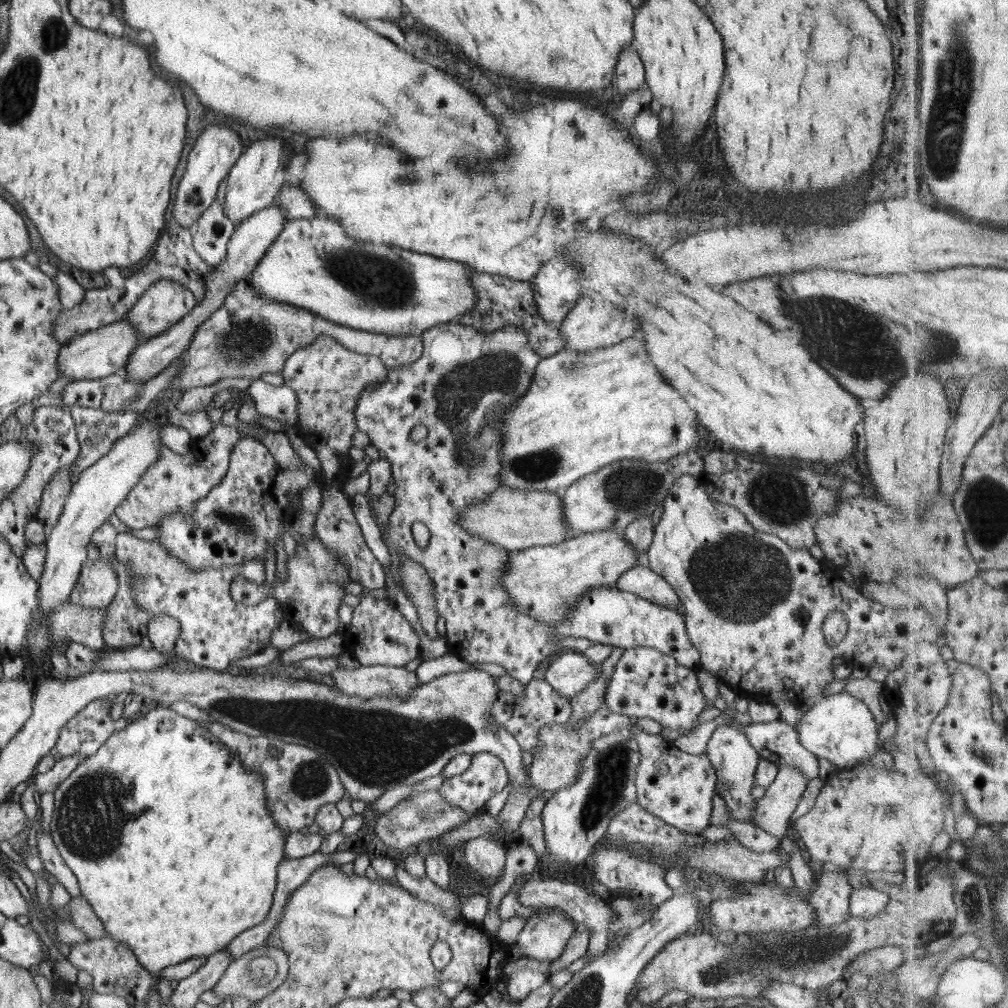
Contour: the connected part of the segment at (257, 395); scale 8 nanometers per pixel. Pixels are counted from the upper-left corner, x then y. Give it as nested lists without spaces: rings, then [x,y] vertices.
[[[258,378],[245,392],[253,398],[256,410],[262,416],[269,416],[297,428],[300,420],[297,413],[299,398],[288,385],[273,386]]]

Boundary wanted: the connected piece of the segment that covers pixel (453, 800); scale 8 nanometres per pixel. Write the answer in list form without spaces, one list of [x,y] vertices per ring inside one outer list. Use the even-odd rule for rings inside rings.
[[[482,752],[473,755],[472,762],[462,774],[453,777],[448,777],[442,787],[440,787],[439,793],[441,797],[449,802],[449,805],[460,807],[467,813],[476,814],[480,810],[484,810],[486,802],[502,792],[506,786],[508,786],[509,772],[505,767],[505,764],[495,754]]]

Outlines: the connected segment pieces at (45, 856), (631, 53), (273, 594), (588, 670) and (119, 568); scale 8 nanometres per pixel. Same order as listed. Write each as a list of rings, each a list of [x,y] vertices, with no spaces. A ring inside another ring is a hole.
[[[38,820],[38,844],[40,859],[43,860],[45,870],[55,877],[71,896],[81,896],[81,890],[73,870],[64,862],[52,840],[51,834],[40,829]]]
[[[634,42],[627,44],[618,57],[615,66],[616,86],[621,97],[626,100],[630,95],[640,90],[645,81],[645,68]]]
[[[317,536],[300,537],[294,556],[286,560],[286,580],[276,580],[270,588],[268,584],[256,584],[236,575],[230,594],[236,603],[254,606],[264,599],[274,598],[283,612],[283,619],[300,627],[311,640],[322,639],[336,633],[338,628],[338,609],[343,603],[344,587],[353,582],[348,575],[347,566],[343,565],[336,553],[333,553]]]
[[[559,652],[546,670],[548,684],[565,697],[580,694],[595,680],[599,667],[590,663],[582,652]]]
[[[116,560],[114,572],[118,576],[118,589],[112,603],[106,608],[102,634],[107,648],[112,650],[138,647],[148,633],[150,616],[136,606],[130,588],[130,574],[125,562]]]

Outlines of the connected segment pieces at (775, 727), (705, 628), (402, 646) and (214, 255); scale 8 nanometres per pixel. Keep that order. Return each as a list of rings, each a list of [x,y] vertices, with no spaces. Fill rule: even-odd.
[[[784,720],[769,723],[750,723],[742,731],[761,758],[782,765],[796,767],[808,780],[818,777],[818,758],[801,745],[796,729]]]
[[[687,474],[676,479],[663,505],[664,512],[647,548],[646,566],[664,578],[680,597],[688,640],[700,654],[699,666],[730,686],[737,696],[771,704],[784,700],[796,705],[815,696],[816,702],[828,683],[835,680],[834,659],[859,659],[881,675],[896,670],[910,647],[918,650],[922,642],[943,643],[945,640],[936,616],[925,606],[895,598],[880,604],[865,597],[846,586],[838,574],[812,557],[808,549],[792,548],[779,536],[757,531],[740,509],[710,497],[698,476]],[[835,612],[844,614],[848,630],[846,637],[830,648],[826,646],[822,626]]]
[[[365,590],[358,599],[348,627],[352,645],[348,647],[352,656],[362,666],[405,667],[408,662],[421,657],[420,638],[412,624],[397,610],[395,604],[386,600],[375,600]]]
[[[216,193],[214,202],[201,214],[196,226],[193,227],[191,232],[191,242],[197,255],[206,264],[214,267],[225,259],[228,242],[236,228],[232,224],[232,220],[226,216],[222,202],[217,199],[217,196]]]

